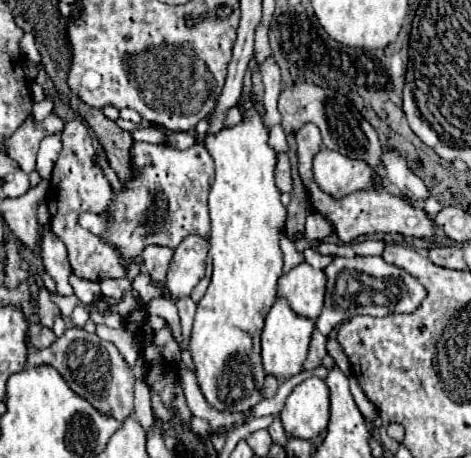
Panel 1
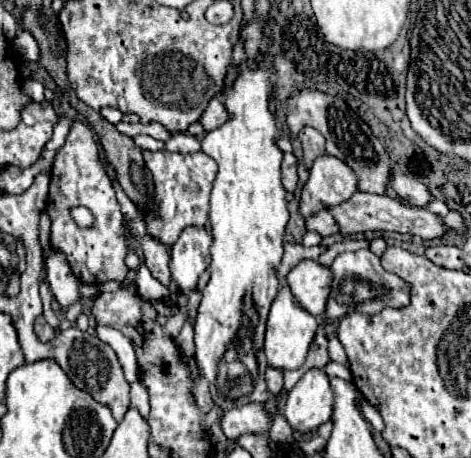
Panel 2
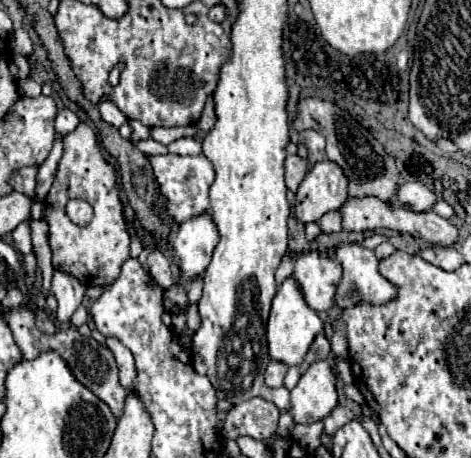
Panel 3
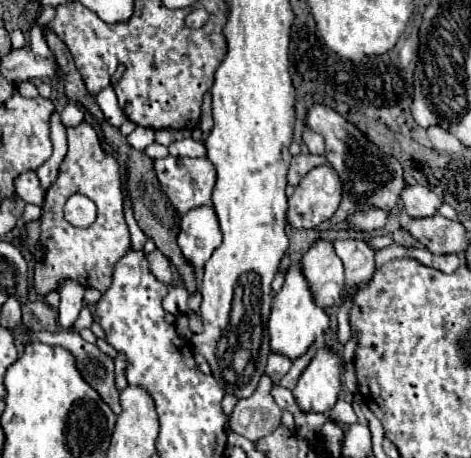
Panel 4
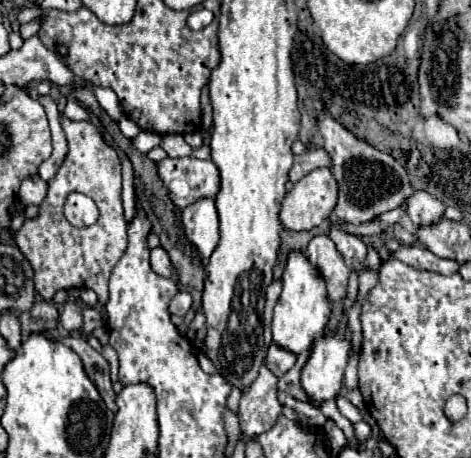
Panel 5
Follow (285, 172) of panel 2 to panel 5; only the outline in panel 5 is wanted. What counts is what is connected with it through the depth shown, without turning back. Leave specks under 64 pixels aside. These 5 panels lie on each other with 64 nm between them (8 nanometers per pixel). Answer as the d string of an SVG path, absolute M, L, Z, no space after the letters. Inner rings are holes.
M324 148L318 150L308 150L302 156L294 156L294 166L290 170L290 180L298 182L300 178L304 178L306 174L310 174L316 168L330 168L332 166L332 158Z

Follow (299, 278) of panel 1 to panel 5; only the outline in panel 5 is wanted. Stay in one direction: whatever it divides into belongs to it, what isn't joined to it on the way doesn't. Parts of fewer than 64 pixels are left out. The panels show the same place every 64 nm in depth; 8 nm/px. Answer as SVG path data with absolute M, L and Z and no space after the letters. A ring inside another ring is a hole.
M314 236L306 248L306 256L316 264L324 280L328 280L328 298L342 300L346 296L350 268L334 242L328 236Z

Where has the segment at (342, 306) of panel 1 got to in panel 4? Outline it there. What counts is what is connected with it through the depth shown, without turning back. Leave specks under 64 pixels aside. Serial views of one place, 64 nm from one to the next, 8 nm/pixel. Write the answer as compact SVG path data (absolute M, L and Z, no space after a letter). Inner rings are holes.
M334 240L334 250L346 268L346 284L364 288L374 274L374 250L364 240Z

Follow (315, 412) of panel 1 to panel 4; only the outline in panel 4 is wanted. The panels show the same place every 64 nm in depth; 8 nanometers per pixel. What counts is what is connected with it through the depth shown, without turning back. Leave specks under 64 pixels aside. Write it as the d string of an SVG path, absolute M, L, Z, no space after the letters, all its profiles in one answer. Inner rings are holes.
M330 346L318 348L316 356L310 360L294 388L294 398L300 408L328 412L338 400L340 374L342 356Z

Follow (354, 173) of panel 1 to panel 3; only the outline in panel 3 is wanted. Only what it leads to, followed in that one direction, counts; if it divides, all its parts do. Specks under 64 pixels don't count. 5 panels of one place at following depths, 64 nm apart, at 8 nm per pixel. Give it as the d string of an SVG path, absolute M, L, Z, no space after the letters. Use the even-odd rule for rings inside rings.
M330 160L316 162L302 180L294 198L294 216L302 224L318 222L326 212L346 202L348 180Z

